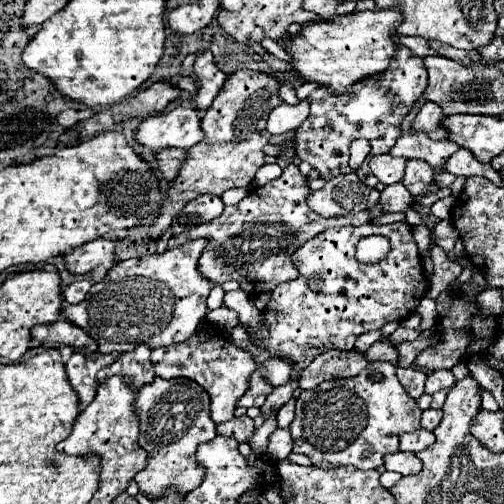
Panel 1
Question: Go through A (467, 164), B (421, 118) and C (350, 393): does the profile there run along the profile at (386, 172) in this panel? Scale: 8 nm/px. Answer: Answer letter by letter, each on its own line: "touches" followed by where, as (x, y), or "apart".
A: apart
B: apart
C: apart

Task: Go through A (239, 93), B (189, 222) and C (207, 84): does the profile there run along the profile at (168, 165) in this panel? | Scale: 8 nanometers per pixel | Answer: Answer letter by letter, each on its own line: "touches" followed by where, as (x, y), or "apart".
A: touches (180, 167)
B: apart
C: apart

